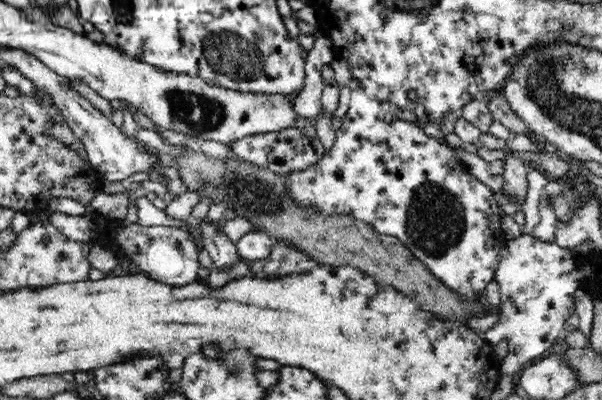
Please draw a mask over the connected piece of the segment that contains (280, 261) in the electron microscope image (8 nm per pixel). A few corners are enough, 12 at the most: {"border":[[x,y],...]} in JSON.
{"border":[[276,242],[270,257],[248,262],[249,276],[268,280],[317,264]]}

